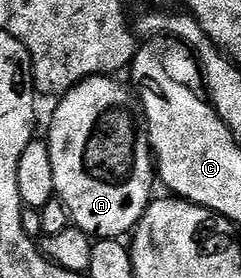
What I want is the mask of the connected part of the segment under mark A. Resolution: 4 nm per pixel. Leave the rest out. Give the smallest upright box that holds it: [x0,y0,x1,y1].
[45,75,157,240]

